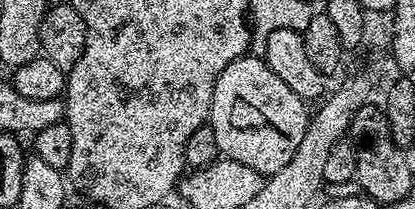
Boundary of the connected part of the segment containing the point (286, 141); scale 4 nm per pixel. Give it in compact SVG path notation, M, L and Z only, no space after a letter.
M248 54L229 62L225 70L217 78L217 86L213 86L213 102L211 103L211 119L209 126L213 134L217 134L217 146L220 153L228 160L245 162L245 166L253 166L264 177L271 176L297 151L301 137L305 135L309 119L309 108L304 100L297 98L273 70L258 55Z

